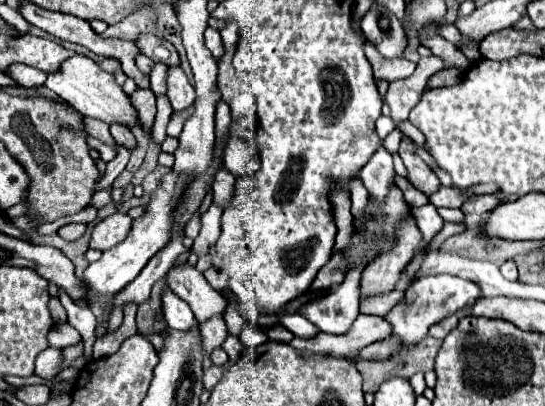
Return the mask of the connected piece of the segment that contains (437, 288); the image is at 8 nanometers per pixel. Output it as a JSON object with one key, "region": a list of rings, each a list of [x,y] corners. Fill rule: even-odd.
{"region":[[[422,275],[422,277],[416,277],[412,283],[406,285],[404,299],[396,307],[392,307],[388,311],[388,315],[384,315],[384,319],[392,325],[390,337],[396,337],[400,341],[400,349],[392,351],[386,357],[380,357],[378,361],[404,357],[410,349],[414,349],[420,341],[424,341],[428,337],[428,329],[434,323],[442,321],[444,317],[458,313],[460,309],[464,309],[468,305],[472,305],[472,301],[476,301],[478,297],[480,297],[480,287],[476,283],[454,277],[454,275]]]}

